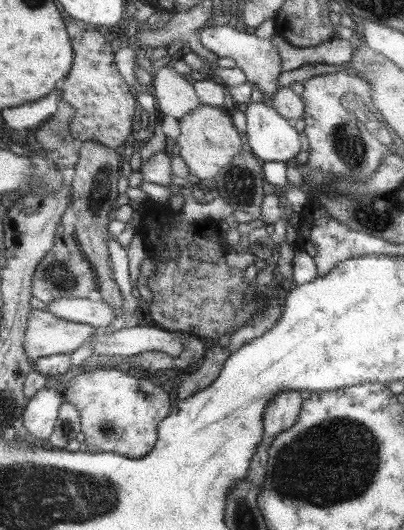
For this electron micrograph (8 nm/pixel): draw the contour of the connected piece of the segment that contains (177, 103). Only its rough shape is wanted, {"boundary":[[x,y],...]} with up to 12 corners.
{"boundary":[[174,68],[155,70],[156,110],[178,119],[200,104]]}

